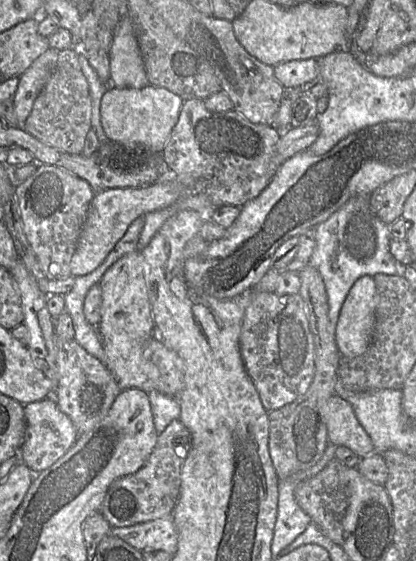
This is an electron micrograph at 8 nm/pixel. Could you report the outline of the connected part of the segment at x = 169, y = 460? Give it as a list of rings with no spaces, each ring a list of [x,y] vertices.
[[[180,419],[173,420],[165,428],[165,430],[163,430],[160,434],[158,434],[156,445],[155,445],[153,451],[151,452],[148,460],[146,461],[146,463],[137,472],[130,474],[130,475],[127,475],[127,476],[120,477],[110,485],[110,487],[107,491],[107,494],[103,500],[100,511],[102,512],[103,516],[105,517],[105,519],[108,521],[108,523],[110,524],[110,526],[112,528],[114,528],[114,527],[128,527],[128,526],[132,526],[132,525],[135,525],[138,523],[152,521],[155,519],[172,517],[172,513],[173,513],[173,510],[176,506],[176,502],[177,502],[177,499],[178,499],[179,493],[180,493],[181,467],[182,467],[182,463],[183,463],[183,460],[185,459],[185,454],[186,454],[185,449],[183,450],[183,448],[184,448],[183,441],[188,442],[187,440],[183,440],[183,435],[188,435],[187,429],[181,423]]]

